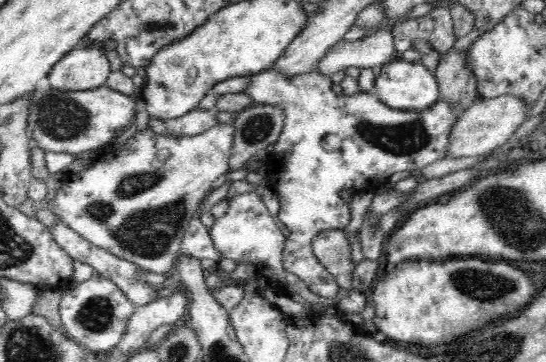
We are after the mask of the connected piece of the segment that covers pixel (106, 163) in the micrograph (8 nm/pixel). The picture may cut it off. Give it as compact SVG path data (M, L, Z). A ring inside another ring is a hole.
M217 124L203 131L199 135L159 135L151 131L149 127L143 131L137 131L133 137L127 139L127 142L117 151L102 152L99 159L91 167L79 171L78 173L66 173L63 178L61 188L57 191L54 199L48 203L48 207L59 220L65 222L71 230L77 231L84 239L87 239L93 246L111 251L113 255L120 259L130 261L141 270L165 274L175 265L179 257L180 246L192 221L194 213L203 203L207 193L211 191L210 186L221 175L229 172L229 157L231 157L231 147L233 147L233 133L235 133L235 124Z

